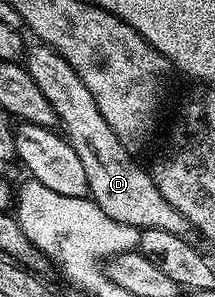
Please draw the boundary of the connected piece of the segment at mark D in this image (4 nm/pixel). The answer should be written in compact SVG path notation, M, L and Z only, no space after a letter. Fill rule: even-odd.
M37 41L26 50L23 65L27 73L31 73L31 81L39 85L43 97L51 101L59 120L60 130L69 144L79 153L79 161L83 161L83 170L87 173L88 197L93 199L107 213L108 217L127 226L138 229L167 229L167 233L175 233L187 240L194 238L195 232L191 221L179 213L159 193L152 174L136 163L134 156L121 143L121 138L103 121L103 113L99 113L99 105L95 105L95 97L91 97L87 85L79 81L79 73L63 61L63 57L55 49Z

